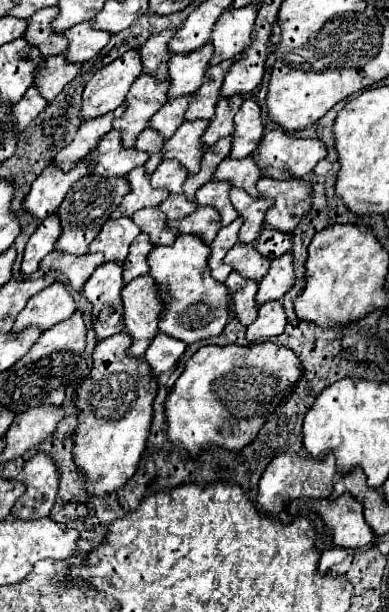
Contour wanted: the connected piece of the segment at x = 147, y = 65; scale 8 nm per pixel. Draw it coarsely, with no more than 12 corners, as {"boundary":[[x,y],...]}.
{"boundary":[[175,30],[153,34],[141,48],[143,74],[167,78],[167,42]]}

